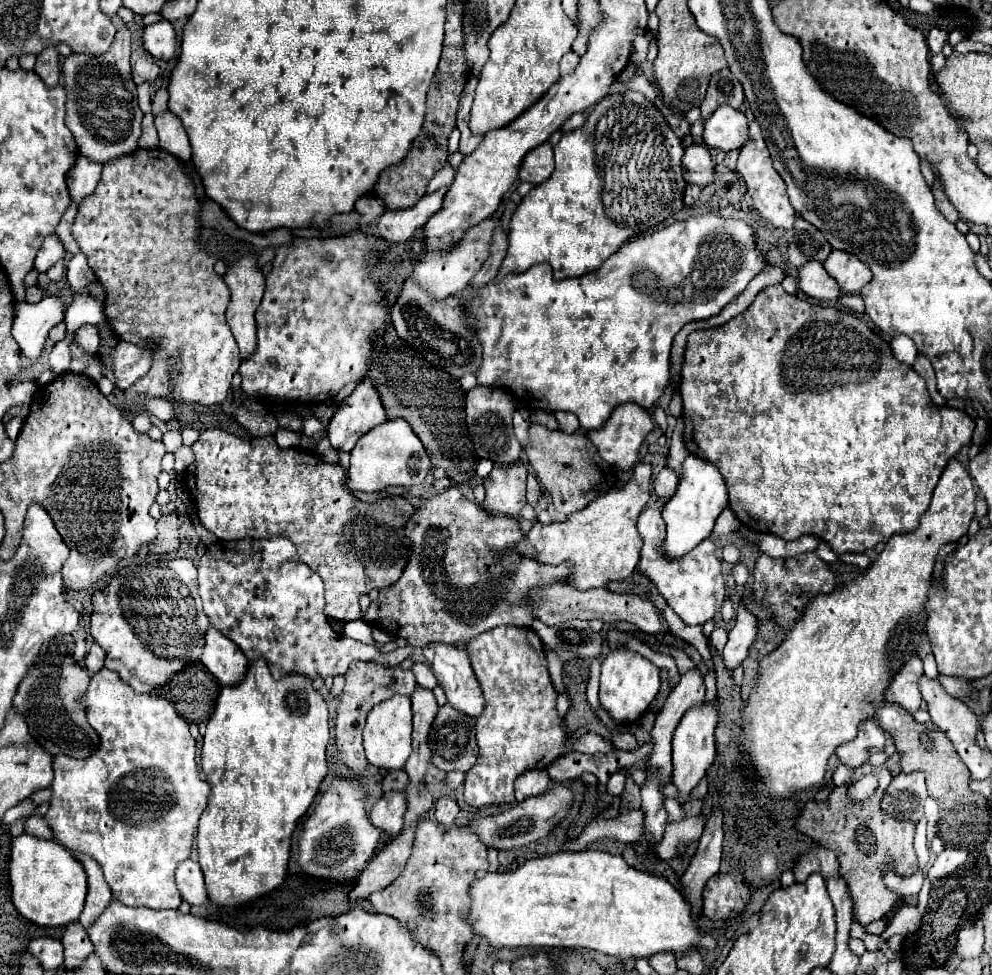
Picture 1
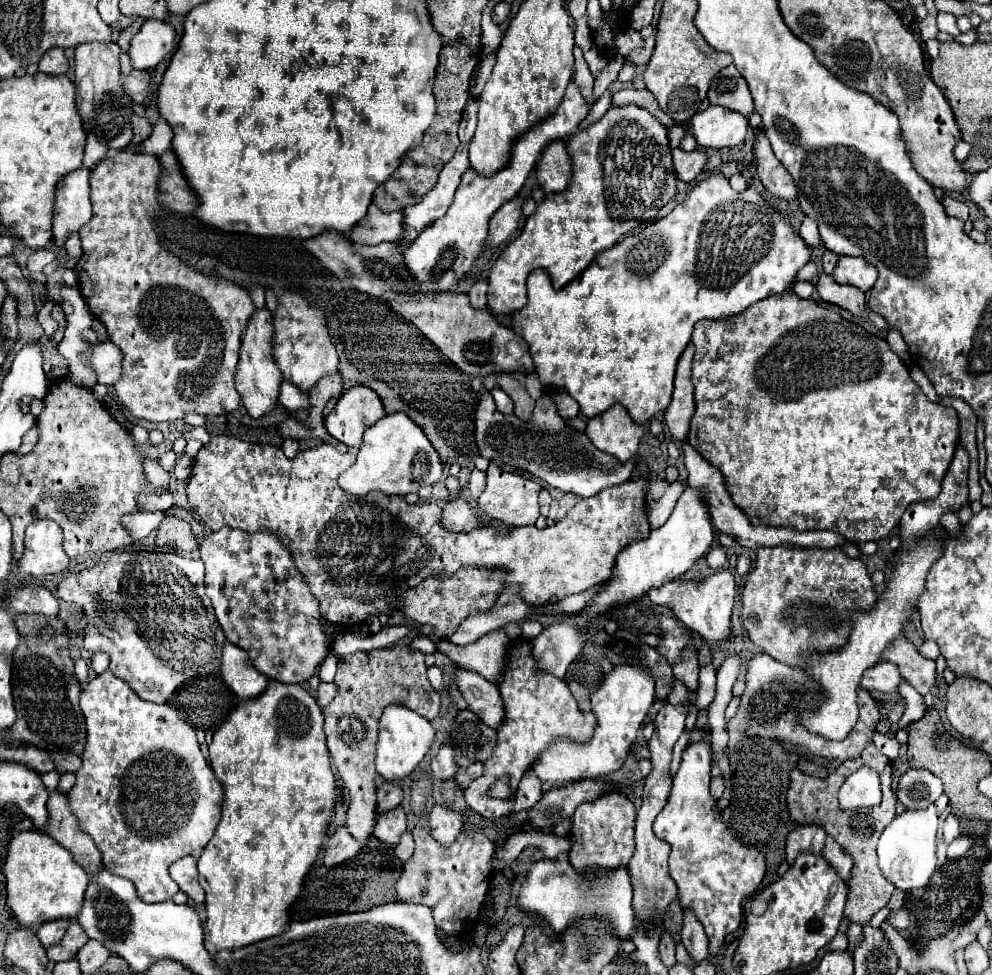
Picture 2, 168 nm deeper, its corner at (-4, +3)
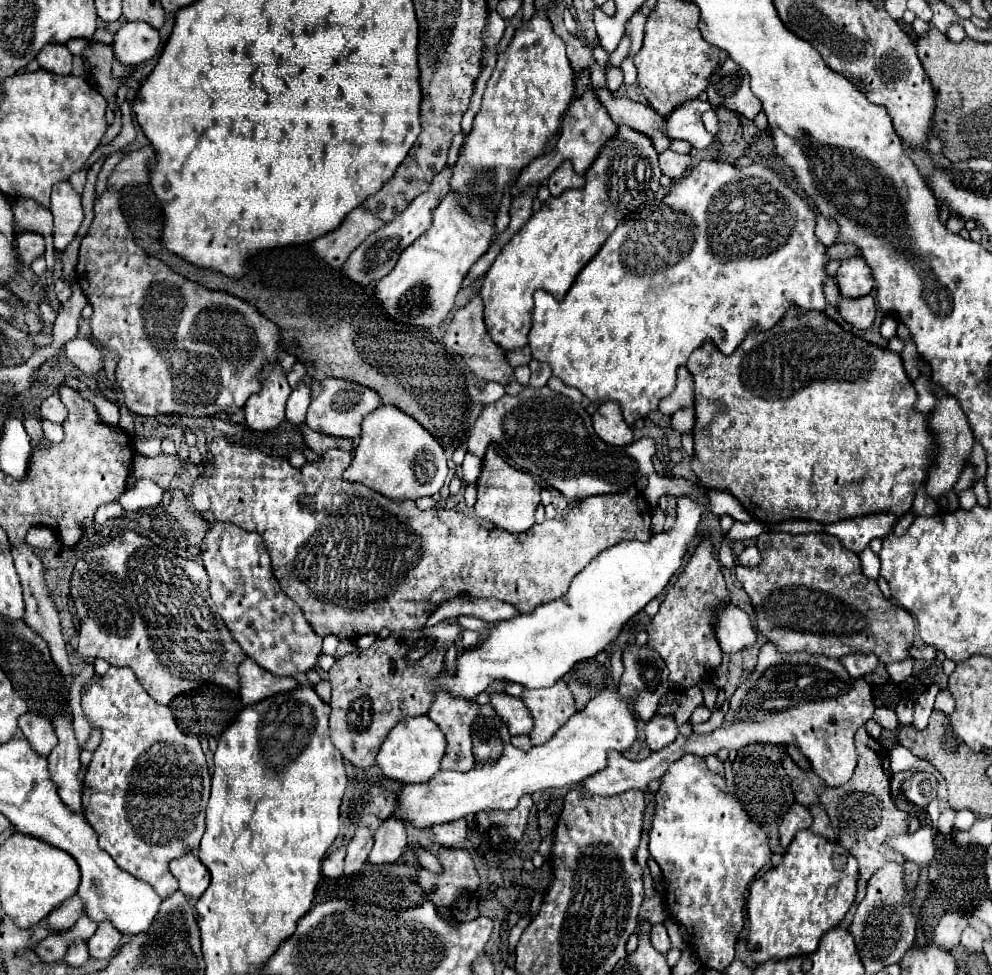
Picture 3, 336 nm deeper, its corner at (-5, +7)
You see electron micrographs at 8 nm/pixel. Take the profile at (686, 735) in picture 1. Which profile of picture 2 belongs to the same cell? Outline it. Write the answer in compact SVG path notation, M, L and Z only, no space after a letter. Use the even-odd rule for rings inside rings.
M699 741L687 745L673 777L671 795L657 815L653 831L671 845L669 873L679 887L679 901L683 907L695 911L709 937L709 953L717 955L725 935L741 925L743 903L753 897L765 877L765 857L757 849L747 849L723 825L717 803L709 795L709 771L709 743Z

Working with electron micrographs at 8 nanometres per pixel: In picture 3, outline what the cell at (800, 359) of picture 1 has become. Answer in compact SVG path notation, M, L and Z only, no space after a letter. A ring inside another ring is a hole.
M788 311L786 317L780 323L776 323L772 329L750 333L746 341L730 357L722 355L716 345L706 343L700 349L696 349L696 353L690 355L686 367L694 377L694 389L696 389L696 397L694 397L696 425L692 431L694 433L692 471L704 487L732 493L738 501L742 501L744 509L748 509L748 513L756 521L780 523L786 519L810 519L826 525L880 511L894 511L898 517L902 517L912 507L916 489L922 485L926 477L926 469L932 463L930 455L934 451L934 437L926 427L926 415L914 411L914 401L918 399L918 395L910 379L906 377L898 353L880 349L852 333L846 333L838 323L828 319L824 313L798 315Z

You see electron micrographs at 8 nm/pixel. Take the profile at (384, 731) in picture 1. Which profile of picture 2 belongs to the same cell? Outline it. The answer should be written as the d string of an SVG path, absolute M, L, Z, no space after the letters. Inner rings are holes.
M387 705L383 717L379 719L379 735L377 735L377 751L375 751L375 767L381 777L387 781L407 777L427 755L429 745L433 743L433 727L425 717L407 709L405 705Z

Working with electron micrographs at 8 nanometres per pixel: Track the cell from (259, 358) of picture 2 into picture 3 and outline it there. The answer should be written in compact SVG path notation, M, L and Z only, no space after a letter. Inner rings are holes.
M280 365L268 369L268 379L258 395L252 395L244 405L246 425L252 431L272 431L284 421L284 407L290 395L290 385Z

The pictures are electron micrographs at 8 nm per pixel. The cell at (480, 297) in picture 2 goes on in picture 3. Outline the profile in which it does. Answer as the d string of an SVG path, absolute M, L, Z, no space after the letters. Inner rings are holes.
M474 295L466 307L458 309L454 313L454 319L450 321L446 333L444 333L444 345L448 345L454 353L458 353L466 365L470 367L470 371L482 379L482 381L494 381L500 383L508 395L518 395L524 387L516 381L514 377L514 369L508 365L504 353L500 351L500 347L490 339L490 335L486 333L486 325L484 325L484 317L482 317L482 301L478 295Z

